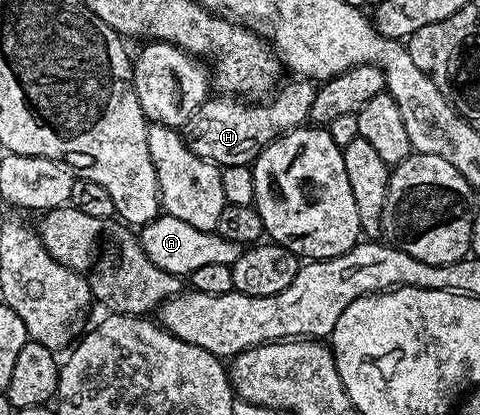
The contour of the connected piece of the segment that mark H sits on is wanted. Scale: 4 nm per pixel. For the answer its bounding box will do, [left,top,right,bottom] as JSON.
[179,81,317,168]

